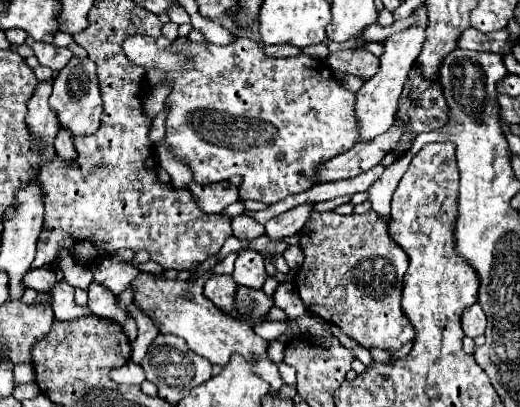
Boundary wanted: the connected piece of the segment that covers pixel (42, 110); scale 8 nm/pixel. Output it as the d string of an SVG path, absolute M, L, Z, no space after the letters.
M52 81L38 83L36 93L28 101L28 115L26 115L30 131L44 143L42 163L50 161L56 155L52 143L60 129L60 123L56 121L56 113L52 113L52 107L48 103L50 95L52 95Z

